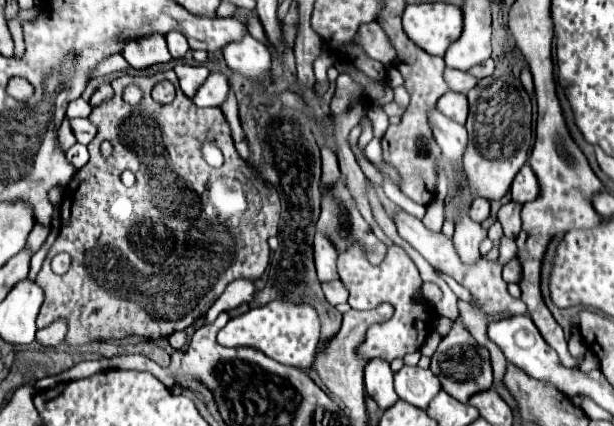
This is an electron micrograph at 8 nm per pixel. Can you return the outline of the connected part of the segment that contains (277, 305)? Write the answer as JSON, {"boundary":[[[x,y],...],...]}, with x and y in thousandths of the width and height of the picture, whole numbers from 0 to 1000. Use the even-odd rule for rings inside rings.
{"boundary":[[[441,707],[428,721],[402,730],[393,744],[373,749],[373,758],[357,777],[353,800],[366,815],[415,815],[461,857],[503,866],[520,805],[520,768],[520,744],[510,721],[471,707]]]}

